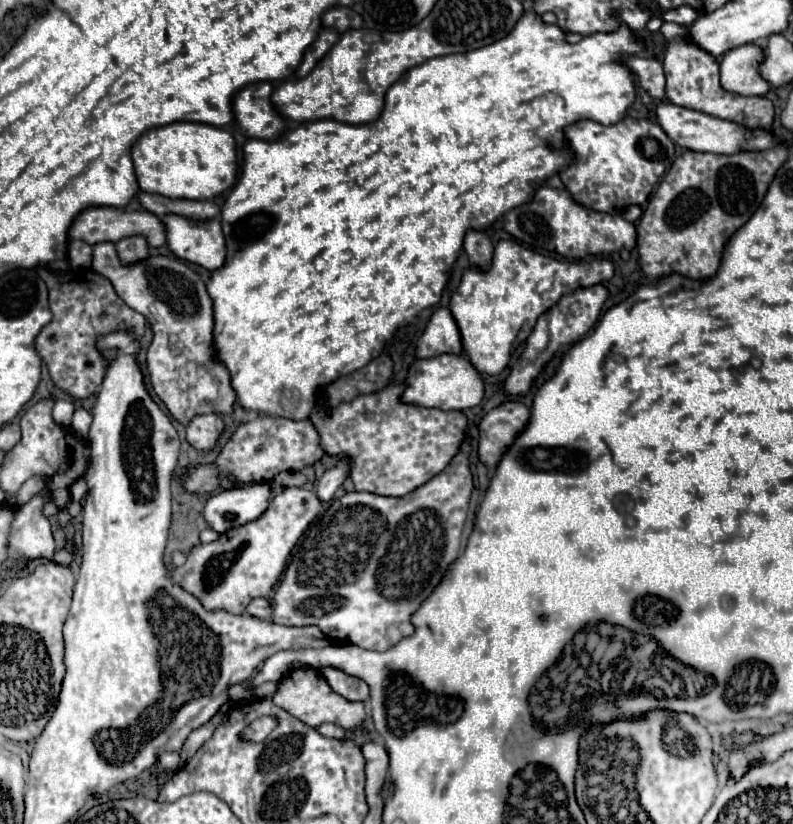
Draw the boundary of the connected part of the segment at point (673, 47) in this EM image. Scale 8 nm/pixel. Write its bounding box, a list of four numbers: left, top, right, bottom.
[660,23,774,131]

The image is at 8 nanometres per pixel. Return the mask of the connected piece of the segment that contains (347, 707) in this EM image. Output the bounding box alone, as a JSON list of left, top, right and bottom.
[272,669,366,731]

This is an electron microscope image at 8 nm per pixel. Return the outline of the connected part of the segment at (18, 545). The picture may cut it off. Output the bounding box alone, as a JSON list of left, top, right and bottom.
[8,487,56,563]

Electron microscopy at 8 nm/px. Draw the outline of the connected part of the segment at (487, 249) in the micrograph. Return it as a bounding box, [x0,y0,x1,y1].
[464,229,494,269]

